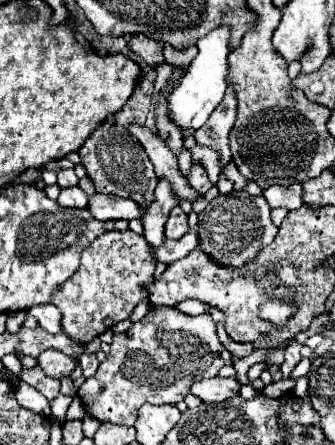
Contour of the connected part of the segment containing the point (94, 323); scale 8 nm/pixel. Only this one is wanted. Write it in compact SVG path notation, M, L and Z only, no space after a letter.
M128 229L124 233L104 233L94 239L82 251L78 271L56 291L56 299L52 301L62 313L62 329L84 345L118 321L128 319L134 307L146 299L148 287L154 281L154 267L156 257L144 235Z

